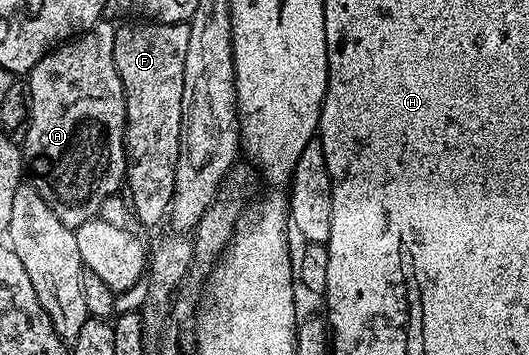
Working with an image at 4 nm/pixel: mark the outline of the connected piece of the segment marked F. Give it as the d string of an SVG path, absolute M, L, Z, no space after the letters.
M142 20L139 26L119 25L114 32L114 59L116 60L116 72L120 72L120 80L126 97L126 180L125 189L130 189L128 201L133 211L133 217L146 226L158 226L167 221L174 195L176 184L176 160L180 152L180 120L182 119L182 97L184 96L184 56L188 52L188 36L190 35L189 22L155 22L153 20Z

